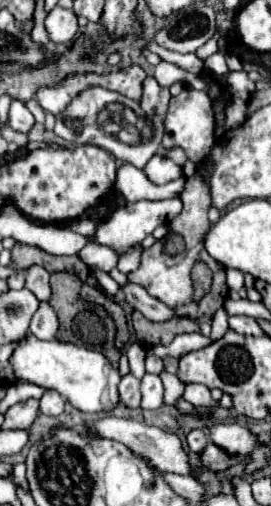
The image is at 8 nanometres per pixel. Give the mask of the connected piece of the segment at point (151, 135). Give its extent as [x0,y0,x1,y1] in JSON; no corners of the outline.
[54,89,164,169]

